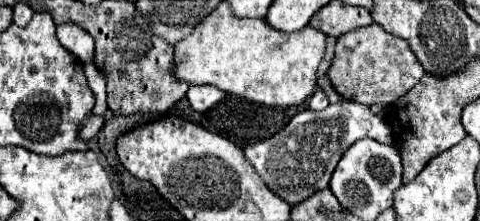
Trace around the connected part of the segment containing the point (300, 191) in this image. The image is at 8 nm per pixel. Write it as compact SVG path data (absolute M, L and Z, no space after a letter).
M341 99L323 111L307 109L297 113L287 127L273 137L245 147L245 157L273 193L277 193L289 205L295 205L315 191L329 187L329 179L343 157L343 151L347 151L351 143L359 141L361 137L371 137L379 143L393 145L393 131L383 117L375 115L365 105Z

